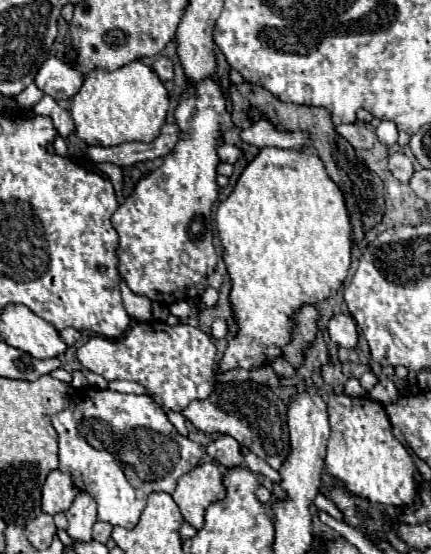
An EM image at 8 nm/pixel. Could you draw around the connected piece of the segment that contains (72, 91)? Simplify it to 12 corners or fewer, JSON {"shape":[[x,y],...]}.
{"shape":[[58,57],[40,67],[34,83],[60,101],[82,85],[82,75]]}

